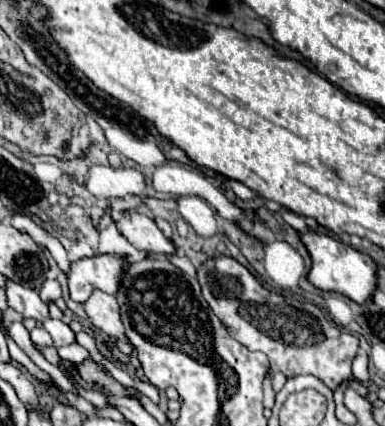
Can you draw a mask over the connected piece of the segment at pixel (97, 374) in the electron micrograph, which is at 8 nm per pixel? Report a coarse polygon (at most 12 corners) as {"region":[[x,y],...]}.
{"region":[[91,357],[75,365],[93,391],[113,397],[133,397],[103,365]]}

